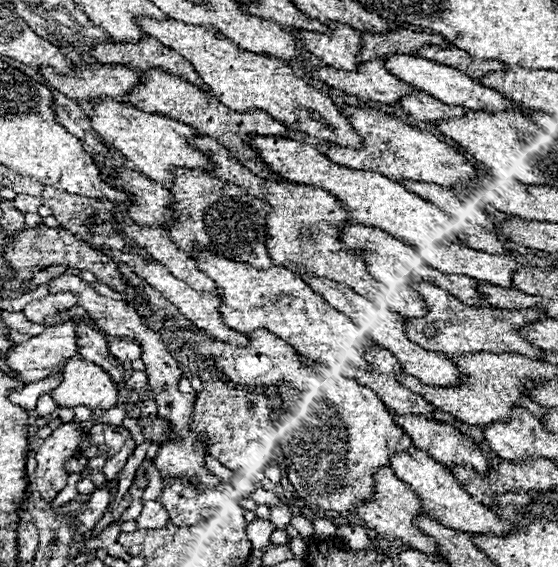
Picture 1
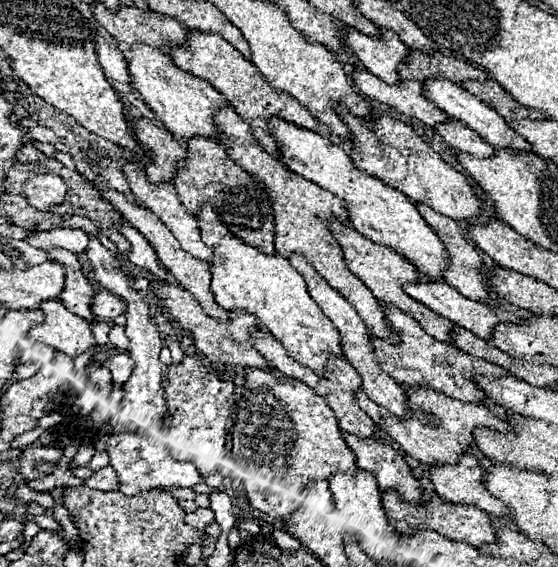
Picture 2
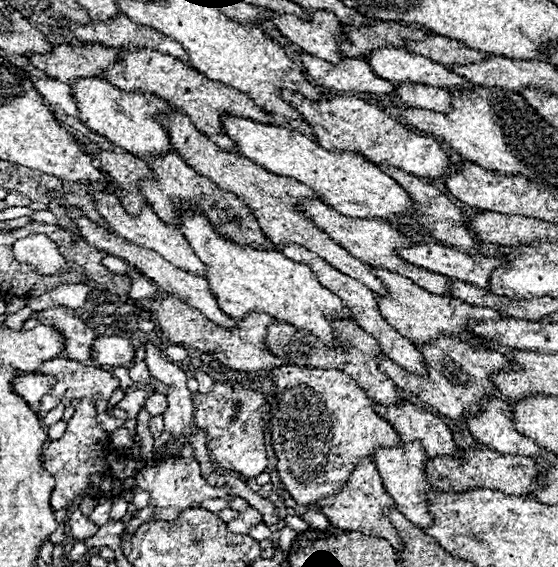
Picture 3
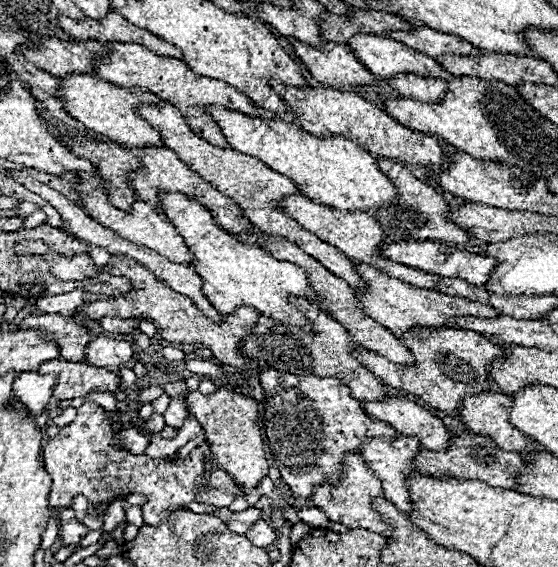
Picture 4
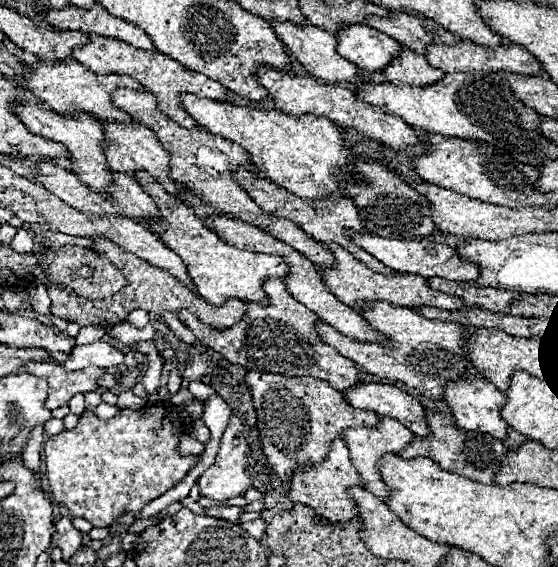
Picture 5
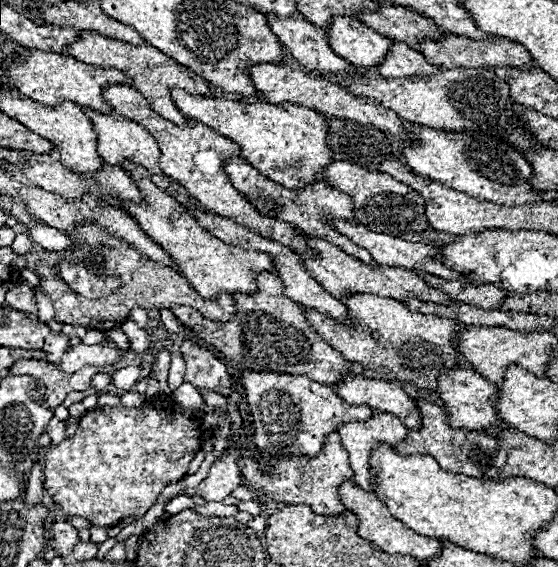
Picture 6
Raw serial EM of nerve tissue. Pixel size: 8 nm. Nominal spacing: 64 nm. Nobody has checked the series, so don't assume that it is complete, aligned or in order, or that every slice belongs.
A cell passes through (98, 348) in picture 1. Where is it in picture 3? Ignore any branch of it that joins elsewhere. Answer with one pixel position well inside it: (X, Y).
(78, 338)

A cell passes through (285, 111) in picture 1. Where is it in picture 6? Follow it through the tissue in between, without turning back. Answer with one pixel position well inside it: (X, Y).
(197, 25)

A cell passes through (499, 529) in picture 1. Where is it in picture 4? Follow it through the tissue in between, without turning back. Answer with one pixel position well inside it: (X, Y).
(391, 461)

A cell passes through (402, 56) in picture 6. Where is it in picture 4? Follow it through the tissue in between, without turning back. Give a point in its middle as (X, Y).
(425, 89)

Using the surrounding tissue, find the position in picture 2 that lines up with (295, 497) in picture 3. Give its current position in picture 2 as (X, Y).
(251, 499)

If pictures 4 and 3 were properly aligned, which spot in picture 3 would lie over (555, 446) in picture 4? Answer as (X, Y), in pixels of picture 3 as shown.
(553, 449)

